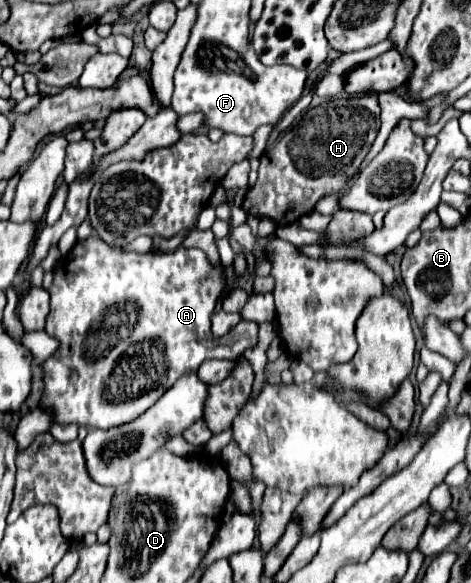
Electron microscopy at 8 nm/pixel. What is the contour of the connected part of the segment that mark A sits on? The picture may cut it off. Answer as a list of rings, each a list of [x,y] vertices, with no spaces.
[[[90,235],[88,239],[82,239],[74,245],[74,249],[64,255],[56,265],[54,265],[54,283],[50,287],[50,315],[46,321],[46,333],[50,337],[56,337],[60,341],[60,349],[44,363],[44,395],[42,395],[42,405],[54,409],[54,419],[56,423],[76,423],[76,425],[86,425],[86,427],[98,427],[98,429],[108,430],[136,419],[142,415],[142,411],[148,411],[184,373],[194,371],[204,359],[236,359],[240,357],[248,347],[254,347],[258,341],[258,323],[256,321],[240,321],[230,333],[224,337],[214,339],[211,333],[211,317],[216,303],[220,301],[226,285],[224,285],[224,269],[222,267],[212,267],[206,259],[206,255],[200,249],[186,249],[178,247],[174,253],[162,253],[162,255],[142,255],[136,251],[122,251],[122,249],[112,249],[98,239],[98,235]]]

